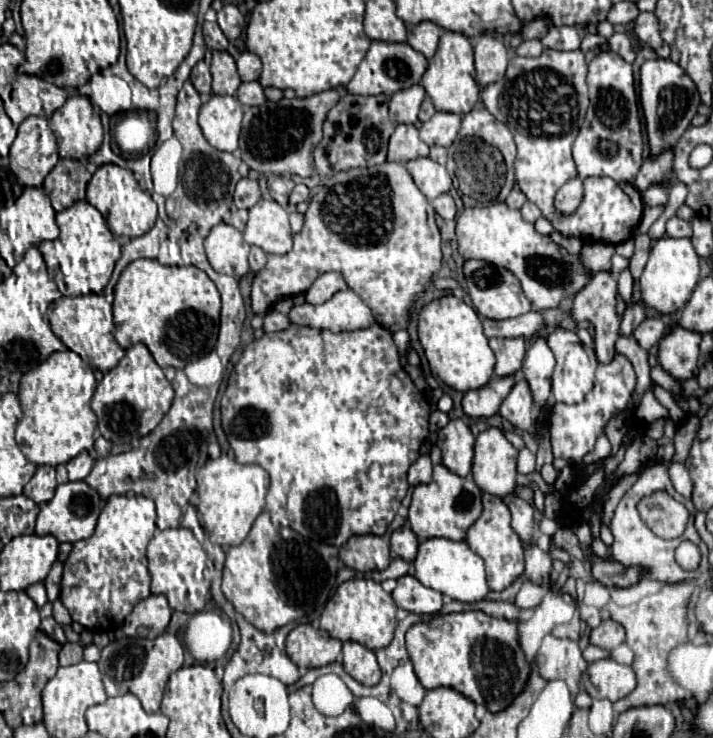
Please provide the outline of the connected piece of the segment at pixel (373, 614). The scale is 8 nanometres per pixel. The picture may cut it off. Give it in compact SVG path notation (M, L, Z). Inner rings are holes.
M350 579L342 583L334 597L326 603L326 609L320 619L320 631L340 641L358 641L364 647L376 651L386 647L396 629L396 603L390 593L386 593L380 583L372 579Z

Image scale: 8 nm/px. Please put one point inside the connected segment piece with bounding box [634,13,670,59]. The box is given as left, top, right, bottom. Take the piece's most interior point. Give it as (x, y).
(646, 28)

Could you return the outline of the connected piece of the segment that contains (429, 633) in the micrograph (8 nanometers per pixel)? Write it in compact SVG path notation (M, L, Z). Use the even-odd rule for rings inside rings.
M464 611L464 613L448 613L448 615L436 615L430 621L422 621L412 625L406 631L406 649L414 663L414 673L424 685L424 689L436 689L436 687L452 687L458 693L466 695L474 703L482 703L488 707L488 711L502 711L512 703L512 699L524 689L530 665L524 659L524 653L518 645L518 623L490 617L482 611Z

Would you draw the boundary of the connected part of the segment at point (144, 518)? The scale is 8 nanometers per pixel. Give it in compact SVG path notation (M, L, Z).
M110 495L92 537L72 545L64 561L60 601L70 611L72 621L88 631L118 629L132 607L150 597L150 573L146 545L156 531L154 501L144 495Z

